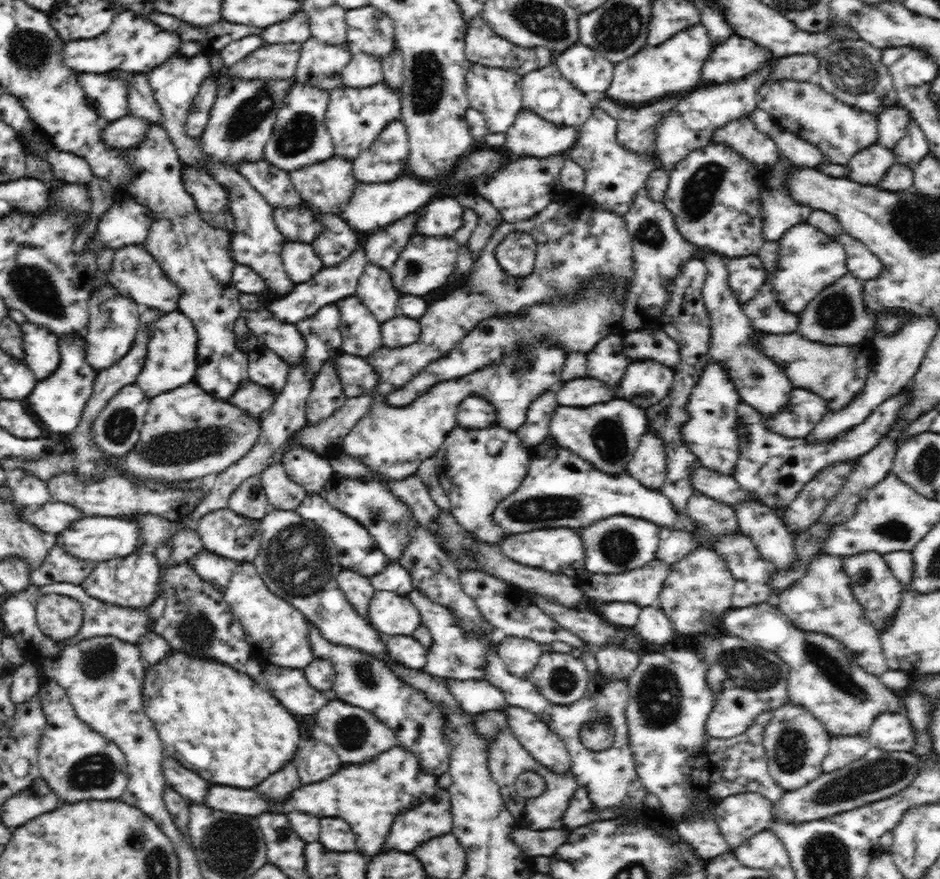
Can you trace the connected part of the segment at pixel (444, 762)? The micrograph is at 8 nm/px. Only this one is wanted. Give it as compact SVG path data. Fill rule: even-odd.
M314 623L310 624L310 639L314 659L329 660L333 664L335 677L331 690L336 692L336 699L367 709L395 729L399 745L418 756L419 763L428 772L437 777L447 772L453 752L443 733L445 714L439 706L428 701L418 688L402 682L386 662L355 648L336 645L321 638Z

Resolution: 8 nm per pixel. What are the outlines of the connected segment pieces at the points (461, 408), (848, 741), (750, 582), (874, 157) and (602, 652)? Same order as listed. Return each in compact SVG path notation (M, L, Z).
M466 396L458 406L457 426L464 429L488 429L497 423L496 409L484 397Z
M835 735L830 739L830 750L824 757L821 768L823 772L834 772L846 764L858 760L872 747L866 735Z
M740 532L724 535L714 546L713 552L716 552L725 561L728 570L736 579L735 608L744 608L760 603L770 603L778 606L779 598L775 594L775 588L771 588L771 576L775 572L775 567L760 555L750 537Z
M872 144L860 152L856 152L847 164L847 178L858 184L877 186L895 163L892 149L882 144Z
M606 643L600 645L595 652L598 659L598 671L606 679L626 679L639 664L636 652L622 649L618 645Z

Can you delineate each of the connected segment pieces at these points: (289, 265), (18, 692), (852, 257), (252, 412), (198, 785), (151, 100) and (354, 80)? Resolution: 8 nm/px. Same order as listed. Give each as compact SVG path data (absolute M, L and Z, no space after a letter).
M288 242L282 247L281 254L284 270L295 284L312 280L312 276L325 267L312 245L306 242Z
M30 661L15 668L10 686L10 698L14 704L23 704L38 695L42 683L41 672Z
M845 232L836 239L844 247L849 272L859 280L876 278L882 272L882 261L863 242Z
M248 382L247 384L244 384L242 388L239 388L239 390L231 396L230 400L226 401L230 401L231 404L234 404L238 408L242 408L244 413L248 413L250 417L263 417L264 414L267 414L269 409L273 406L273 402L276 398L276 391L271 388Z
M167 757L163 760L163 775L166 786L172 786L176 792L193 803L205 804L205 796L210 784L204 782L198 774L182 768L176 759Z
M124 71L122 72L122 76L124 78L129 78L132 84L130 94L127 96L130 113L160 126L162 113L159 102L155 99L146 75L127 73Z
M354 52L347 66L344 66L341 85L364 89L383 80L382 59L368 52Z

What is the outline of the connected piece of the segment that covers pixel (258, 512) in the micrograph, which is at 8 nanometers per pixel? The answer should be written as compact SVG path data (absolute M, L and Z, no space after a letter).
M251 478L242 482L229 500L229 509L239 515L254 520L261 520L266 516L269 500L264 493L259 478Z

